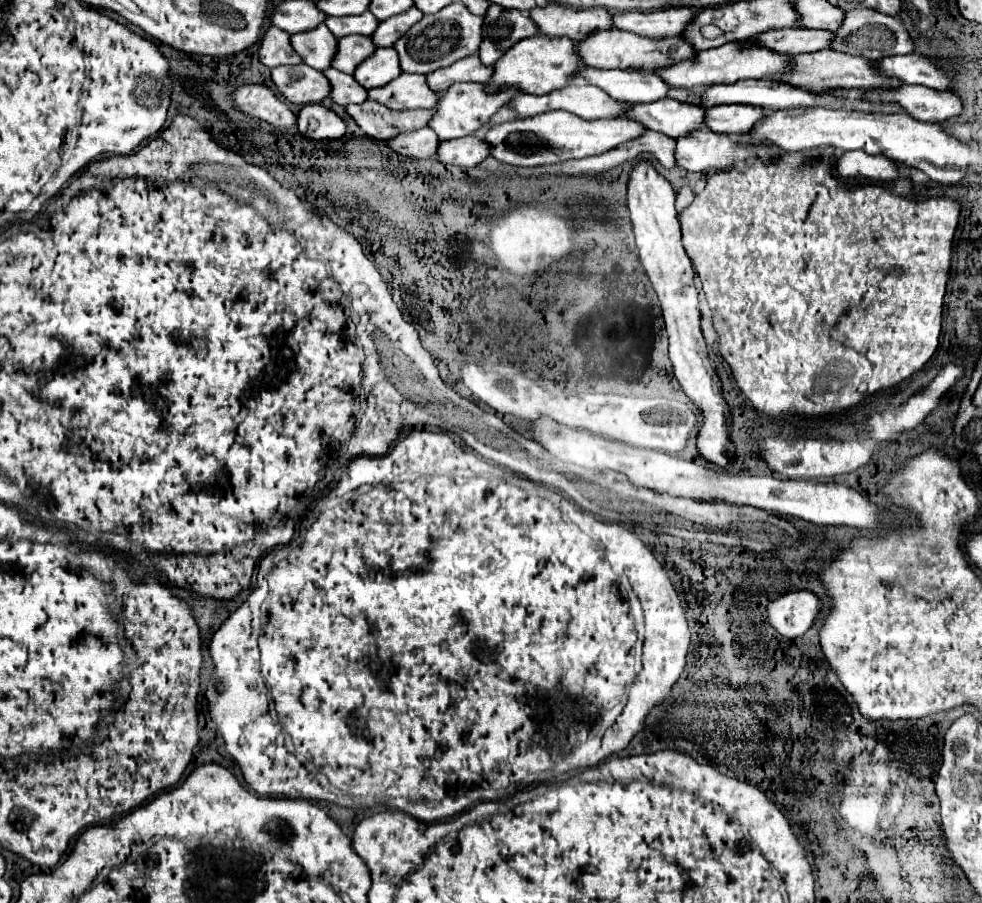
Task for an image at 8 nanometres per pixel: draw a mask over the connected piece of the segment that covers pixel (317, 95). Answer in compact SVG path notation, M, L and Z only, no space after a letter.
M306 64L272 68L270 78L284 94L284 98L292 104L316 104L330 94L330 84L326 82L324 74L310 70Z

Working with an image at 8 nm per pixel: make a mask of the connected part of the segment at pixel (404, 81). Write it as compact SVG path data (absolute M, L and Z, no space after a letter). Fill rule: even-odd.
M400 74L394 82L368 90L368 100L374 100L390 110L408 108L434 108L438 96L426 86L426 76L422 74Z

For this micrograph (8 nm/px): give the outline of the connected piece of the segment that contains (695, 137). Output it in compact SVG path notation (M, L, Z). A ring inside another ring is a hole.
M698 128L686 136L676 138L674 158L676 166L688 172L706 172L706 170L726 170L734 162L746 160L750 146L736 144L726 136L710 134L706 128Z

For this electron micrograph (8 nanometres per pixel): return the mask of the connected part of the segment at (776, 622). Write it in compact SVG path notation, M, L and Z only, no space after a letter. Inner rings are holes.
M788 592L768 602L768 624L784 638L802 636L816 620L820 608L820 600L808 592Z

